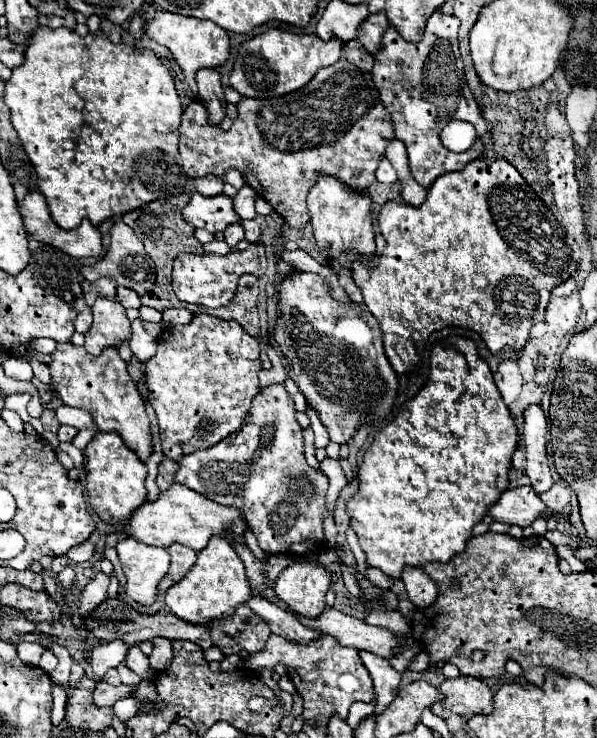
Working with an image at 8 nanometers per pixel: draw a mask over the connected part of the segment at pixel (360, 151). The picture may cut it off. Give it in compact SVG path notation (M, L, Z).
M339 59L335 65L323 67L321 71L317 71L317 75L315 75L305 87L301 87L299 91L293 91L293 93L289 93L289 95L281 95L281 97L273 97L273 99L249 99L249 97L243 97L243 99L237 103L237 117L233 119L233 125L231 125L229 131L221 131L219 127L211 125L205 105L201 105L201 101L193 101L193 103L187 105L187 109L183 111L183 121L181 121L181 127L179 127L179 153L181 153L181 159L183 159L183 169L185 169L185 173L187 173L189 177L209 175L209 173L213 173L213 175L217 175L217 177L225 177L225 173L227 173L229 169L241 171L241 175L245 177L247 185L253 187L253 189L257 191L257 195L259 195L261 199L265 199L265 201L275 209L275 213L279 213L279 215L285 219L285 223L287 223L289 227L293 227L293 229L303 229L303 227L309 223L309 213L307 213L305 197L307 197L311 185L317 181L317 177L319 177L319 175L335 175L337 179L349 183L351 187L361 187L361 189L365 191L365 189L375 181L375 169L377 169L377 165L379 165L379 159L385 155L385 147L387 147L387 143L389 143L393 137L395 137L395 135L393 135L393 127L391 127L389 115L387 115L387 111L385 111L385 107L383 107L383 103L381 103L381 99L379 99L379 93L377 93L375 85L373 85L371 75L359 71L359 69L357 69L355 65L351 65L349 61Z

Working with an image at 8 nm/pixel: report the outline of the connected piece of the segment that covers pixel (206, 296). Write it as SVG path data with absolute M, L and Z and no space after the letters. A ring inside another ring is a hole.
M251 243L245 251L231 251L229 255L223 257L213 253L203 253L203 255L187 253L173 261L173 291L179 297L179 301L217 309L233 299L239 277L253 271L259 271L259 253L255 243Z

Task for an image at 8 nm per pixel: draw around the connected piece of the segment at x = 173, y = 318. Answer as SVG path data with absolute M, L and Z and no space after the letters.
M173 307L173 309L167 309L163 311L163 323L165 325L183 325L183 323L189 323L193 321L193 313L187 311L187 309L179 309L179 307Z

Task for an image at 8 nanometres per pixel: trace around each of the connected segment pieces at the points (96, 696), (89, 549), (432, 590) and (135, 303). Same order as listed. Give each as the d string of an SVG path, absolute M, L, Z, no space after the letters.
M99 681L95 691L93 691L93 703L99 705L99 707L113 707L113 703L125 695L131 695L135 691L135 687L129 687L129 685L119 685L119 687L113 687L105 681Z
M85 541L83 545L69 549L67 557L69 557L73 563L81 563L81 561L89 561L89 559L93 557L93 553L95 553L95 547L93 547L89 541Z
M405 567L401 581L405 585L409 601L417 607L429 607L437 597L437 587L421 567Z
M119 287L117 289L117 301L125 307L125 309L139 309L141 307L141 301L139 301L139 295L133 293L131 289L125 289L125 287Z

